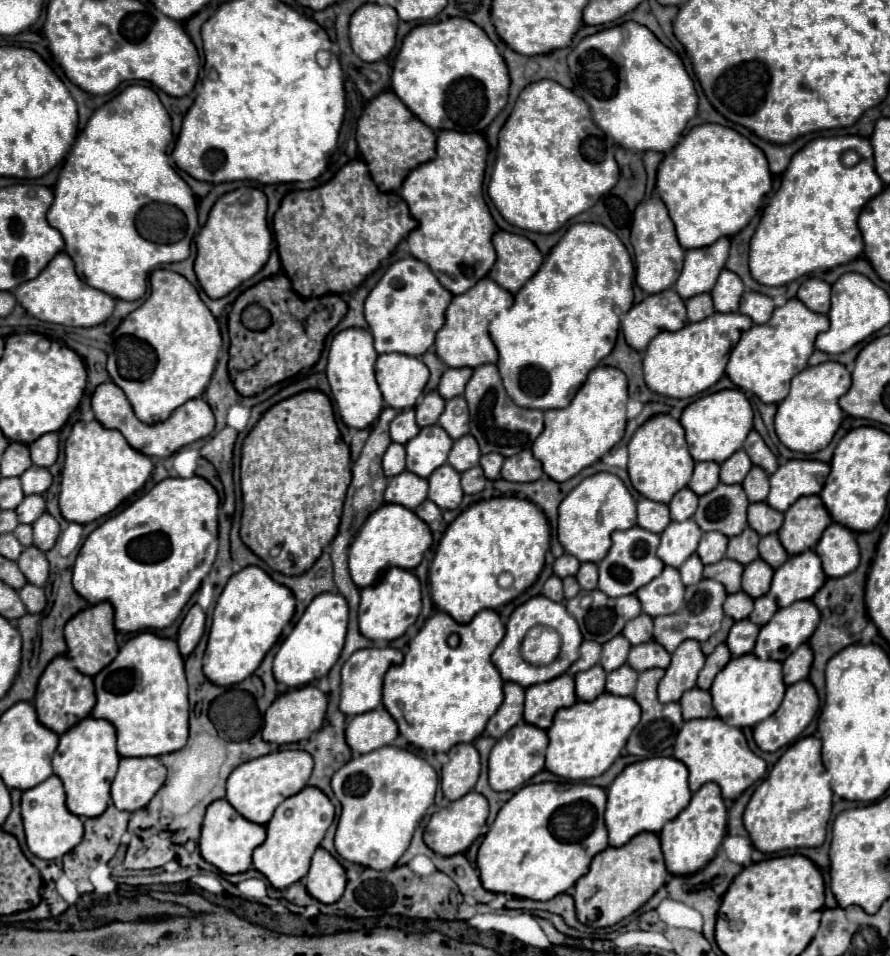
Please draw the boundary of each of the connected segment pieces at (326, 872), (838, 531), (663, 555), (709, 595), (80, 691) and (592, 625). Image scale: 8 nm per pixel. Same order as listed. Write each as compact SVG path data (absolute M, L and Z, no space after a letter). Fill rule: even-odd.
M322 847L316 849L308 875L303 878L306 891L320 903L336 903L346 887L346 871Z
M832 523L828 531L824 531L814 551L818 553L828 577L844 577L860 563L856 535L840 523Z
M692 519L684 523L672 521L664 533L660 533L660 547L658 547L658 557L664 561L664 565L670 567L680 567L690 555L696 553L696 547L700 543L702 531L692 523Z
M702 579L698 585L692 585L686 589L686 599L676 615L662 615L654 619L654 641L660 643L668 653L674 653L674 649L686 641L686 639L696 639L696 641L706 641L712 633L720 629L720 621L724 617L722 603L726 599L726 589L722 583L714 579Z
M66 655L52 659L52 663L46 667L46 671L38 681L38 691L34 697L34 709L38 713L38 721L50 731L62 735L74 725L78 725L82 719L86 719L94 703L96 703L96 697L94 697L92 677L86 677L80 671L76 671L72 667L72 661Z
M596 589L592 591L592 597L594 603L590 609L580 607L580 595L566 601L566 609L578 621L584 639L592 639L602 645L608 643L612 637L620 635L624 625L642 613L636 595L612 599Z

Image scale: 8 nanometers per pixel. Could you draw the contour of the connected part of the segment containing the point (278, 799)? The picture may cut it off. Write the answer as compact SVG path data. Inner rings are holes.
M278 751L264 755L260 759L252 759L236 767L226 783L226 801L248 821L266 825L272 819L274 809L286 799L296 795L308 785L312 773L312 757L306 751Z

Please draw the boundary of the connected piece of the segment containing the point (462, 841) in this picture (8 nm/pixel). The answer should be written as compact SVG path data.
M470 791L468 795L452 801L450 805L442 807L440 811L436 811L426 829L424 829L424 843L438 855L456 855L456 853L464 853L480 835L482 831L482 825L486 823L486 817L488 817L488 801L484 795L476 793L476 791Z

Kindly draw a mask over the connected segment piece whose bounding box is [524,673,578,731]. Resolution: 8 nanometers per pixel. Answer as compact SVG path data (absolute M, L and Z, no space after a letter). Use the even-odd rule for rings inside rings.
M564 673L548 683L538 683L536 687L526 689L524 721L546 731L552 725L554 713L576 701L574 679Z

